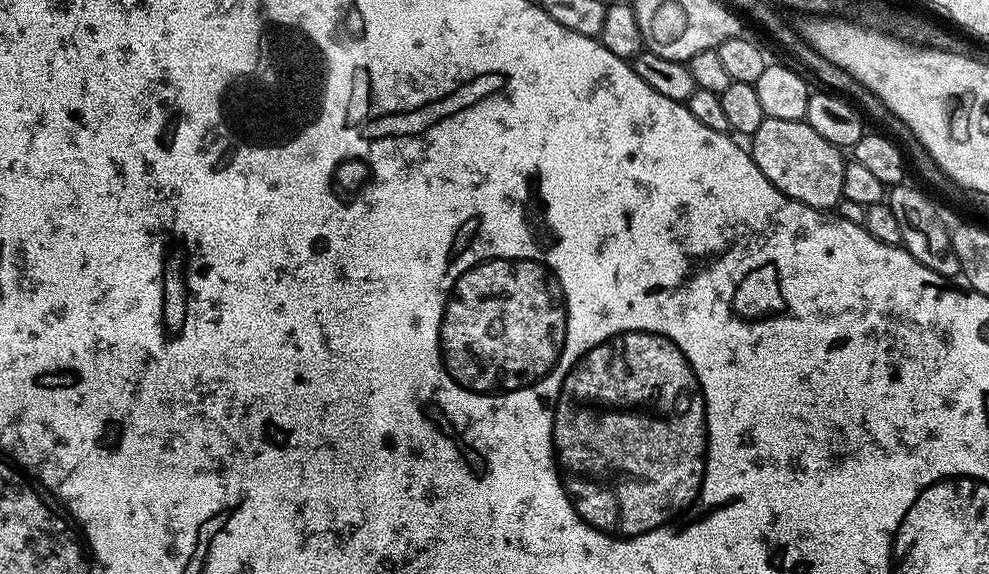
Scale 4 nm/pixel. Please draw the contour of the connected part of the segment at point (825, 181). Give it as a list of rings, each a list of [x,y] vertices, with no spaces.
[[[764,119],[762,126],[750,138],[750,155],[752,161],[790,198],[802,202],[811,208],[832,210],[839,205],[844,191],[842,174],[846,163],[841,149],[826,142],[804,120],[770,120]]]

